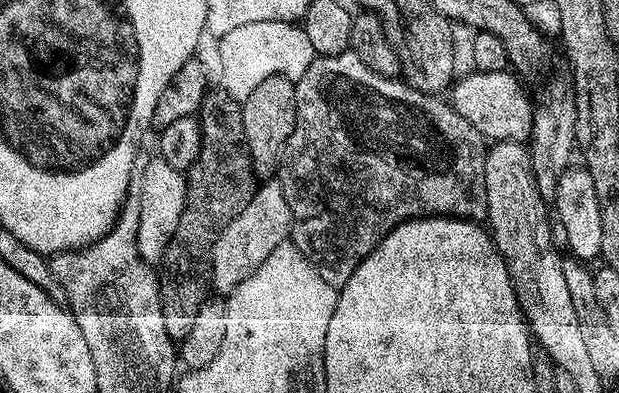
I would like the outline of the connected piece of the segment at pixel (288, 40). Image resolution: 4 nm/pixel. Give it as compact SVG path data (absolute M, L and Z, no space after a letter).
M287 22L249 23L236 27L233 31L225 34L216 40L217 57L225 65L233 65L239 60L247 57L247 71L243 72L239 81L240 94L248 94L259 83L274 78L275 73L285 71L284 75L288 80L296 81L301 79L310 64L317 57L314 46L308 40L302 26Z

